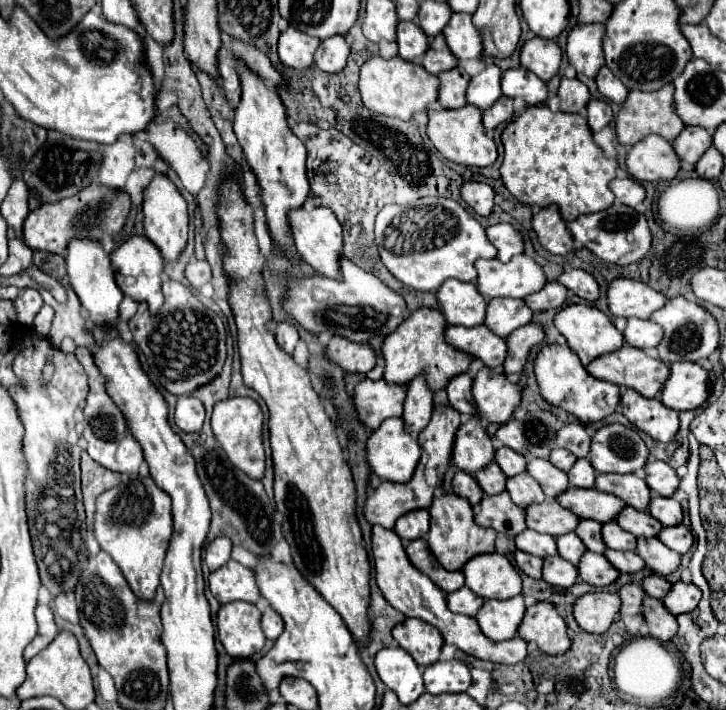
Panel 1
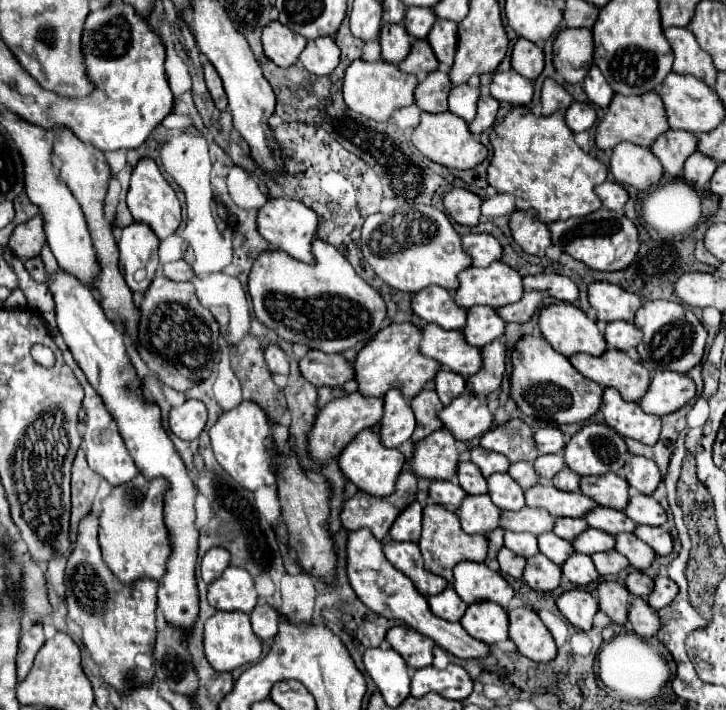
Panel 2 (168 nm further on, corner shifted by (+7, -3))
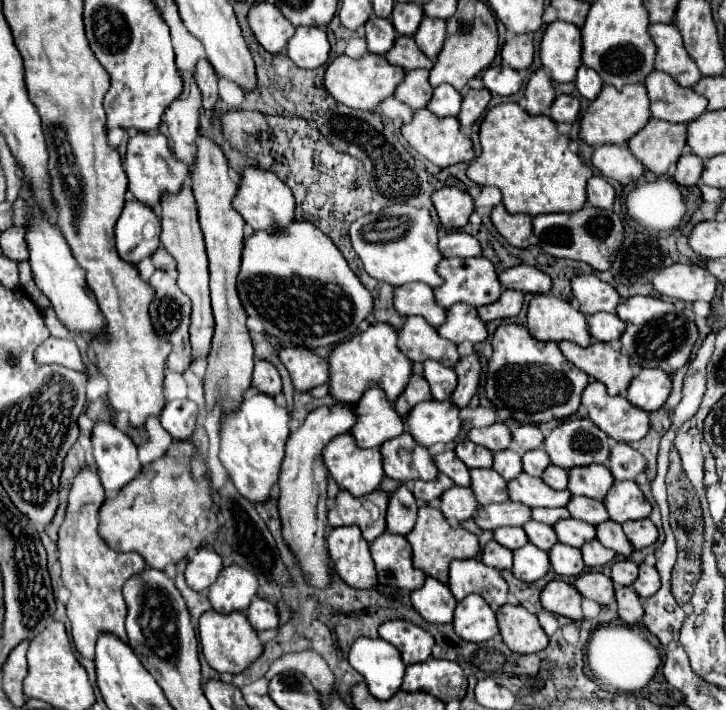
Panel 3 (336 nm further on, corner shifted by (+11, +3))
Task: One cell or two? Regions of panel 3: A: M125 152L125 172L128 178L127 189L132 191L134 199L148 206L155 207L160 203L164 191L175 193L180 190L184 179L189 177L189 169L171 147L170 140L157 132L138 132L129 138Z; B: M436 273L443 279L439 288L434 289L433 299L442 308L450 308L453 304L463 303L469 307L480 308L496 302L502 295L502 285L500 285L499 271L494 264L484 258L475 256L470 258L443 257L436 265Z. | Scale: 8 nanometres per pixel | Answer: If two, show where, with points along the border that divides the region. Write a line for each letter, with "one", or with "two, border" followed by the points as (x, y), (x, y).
A: one
B: one

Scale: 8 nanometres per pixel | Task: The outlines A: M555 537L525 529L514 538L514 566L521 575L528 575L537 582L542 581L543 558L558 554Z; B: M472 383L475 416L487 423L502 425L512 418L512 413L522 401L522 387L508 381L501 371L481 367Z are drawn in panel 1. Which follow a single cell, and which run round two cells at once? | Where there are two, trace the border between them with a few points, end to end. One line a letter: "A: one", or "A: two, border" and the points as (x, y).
A: two, border (516, 549), (519, 548), (536, 555), (541, 560)
B: one

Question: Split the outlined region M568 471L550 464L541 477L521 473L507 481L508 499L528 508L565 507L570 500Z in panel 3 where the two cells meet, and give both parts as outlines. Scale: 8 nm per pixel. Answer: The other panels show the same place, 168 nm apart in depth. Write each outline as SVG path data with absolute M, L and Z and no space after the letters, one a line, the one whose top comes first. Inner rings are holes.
M550 464L544 469L541 478L544 480L544 483L550 488L553 488L553 490L567 490L569 477L568 471L564 470L564 468L559 468L558 466Z
M521 473L516 479L507 481L508 499L528 508L565 507L570 500L569 490L556 491L544 483L541 477Z

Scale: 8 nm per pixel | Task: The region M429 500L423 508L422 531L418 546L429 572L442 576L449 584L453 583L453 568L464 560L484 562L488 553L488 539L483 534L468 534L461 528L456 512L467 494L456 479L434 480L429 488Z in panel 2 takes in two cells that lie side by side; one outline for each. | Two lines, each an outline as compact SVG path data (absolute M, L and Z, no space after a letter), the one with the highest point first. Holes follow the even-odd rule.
M456 479L453 480L434 480L429 488L429 500L436 504L442 504L446 509L454 511L459 510L461 502L464 501L467 494Z
M428 501L423 508L422 531L418 546L429 572L442 576L449 584L453 583L453 568L464 560L484 562L488 553L488 539L483 534L468 534L461 528L461 522L454 511L446 509L442 504Z

